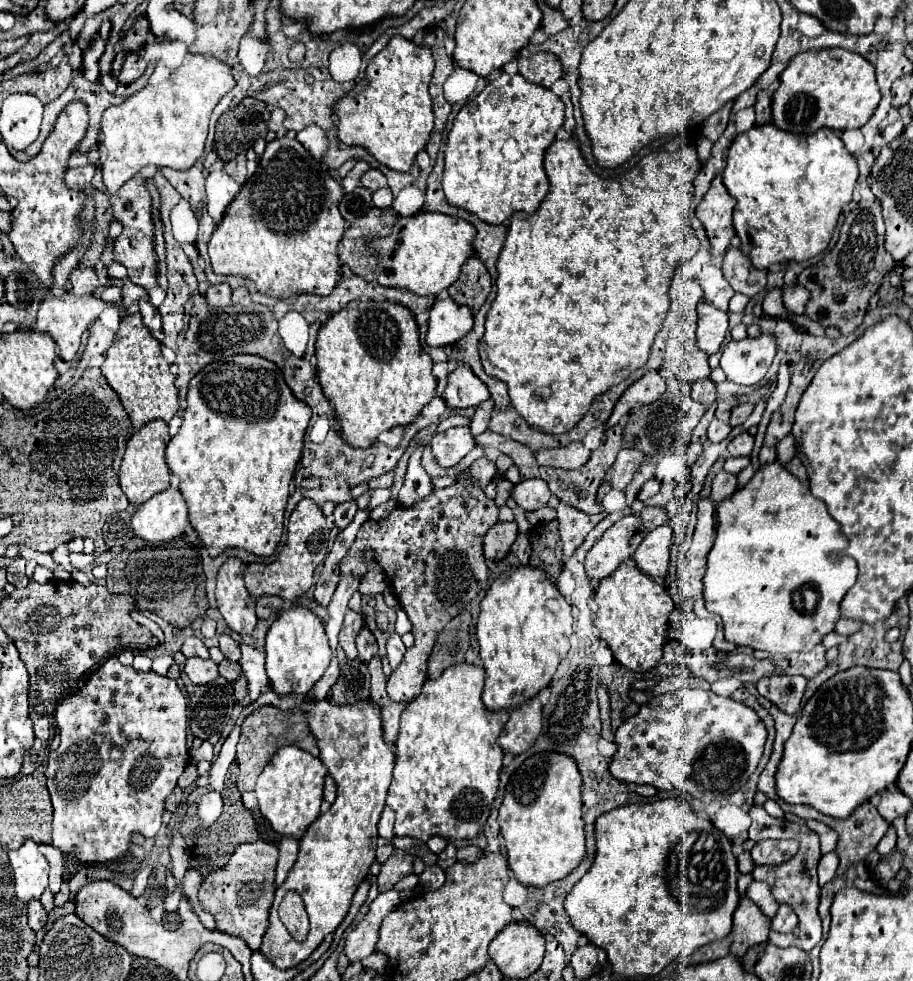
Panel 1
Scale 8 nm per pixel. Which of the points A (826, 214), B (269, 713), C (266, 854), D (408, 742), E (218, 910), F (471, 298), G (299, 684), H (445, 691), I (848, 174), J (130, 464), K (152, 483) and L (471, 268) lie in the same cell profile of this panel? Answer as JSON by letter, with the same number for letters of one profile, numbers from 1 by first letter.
{"A":1,"B":2,"C":3,"D":4,"E":3,"F":5,"G":6,"H":4,"I":1,"J":7,"K":7,"L":5}

